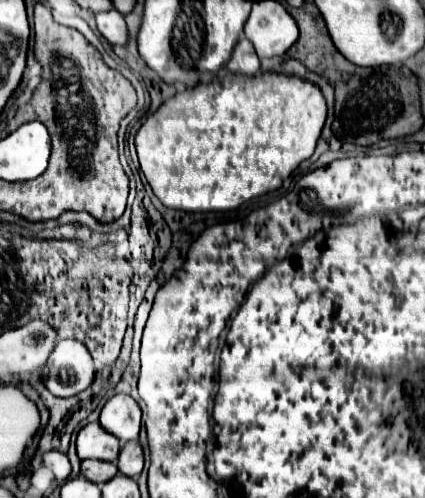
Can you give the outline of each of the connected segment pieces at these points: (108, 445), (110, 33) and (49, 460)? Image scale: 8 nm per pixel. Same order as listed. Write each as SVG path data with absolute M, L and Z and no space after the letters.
M90 422L78 432L76 448L80 460L96 458L96 460L106 460L116 464L120 452L120 440L116 440L114 434L108 434L98 422Z
M118 10L96 14L96 24L98 24L100 34L112 46L124 46L128 42L128 26L124 22L124 16Z
M50 450L50 452L46 452L42 456L42 462L44 462L44 466L48 466L54 472L58 482L66 482L68 480L68 476L72 472L72 466L70 466L66 454L62 454L58 450Z

